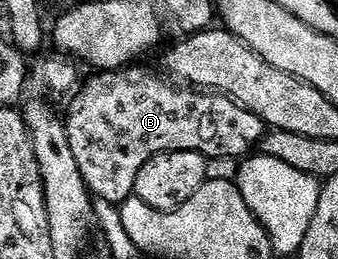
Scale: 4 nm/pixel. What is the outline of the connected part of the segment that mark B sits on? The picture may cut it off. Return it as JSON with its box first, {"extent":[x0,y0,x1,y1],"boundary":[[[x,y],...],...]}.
{"extent":[64,67,266,206],"boundary":[[[125,67],[119,71],[100,71],[84,86],[79,86],[80,94],[72,101],[68,117],[64,121],[74,160],[78,163],[85,187],[91,196],[121,206],[136,192],[138,171],[154,155],[170,151],[194,151],[203,157],[236,157],[244,159],[259,146],[264,138],[266,126],[258,115],[242,108],[222,93],[201,91],[195,87],[185,87],[171,80],[163,81],[156,73],[140,67]]]}

